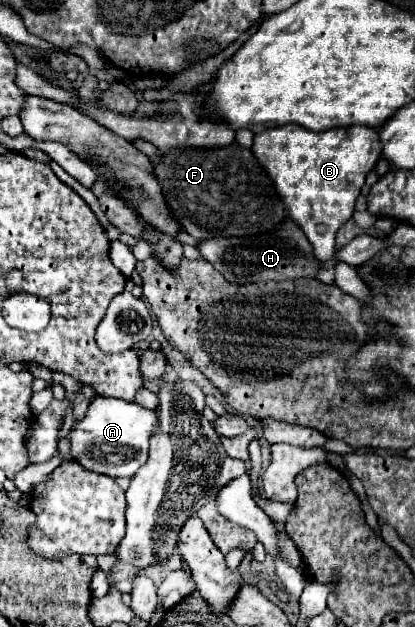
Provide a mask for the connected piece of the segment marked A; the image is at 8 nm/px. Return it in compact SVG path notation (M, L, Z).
M97 396L81 422L73 424L71 428L71 452L83 468L119 478L119 476L135 476L135 472L145 464L149 458L149 440L157 432L157 412L143 408L133 402L117 400L117 398L103 398Z

